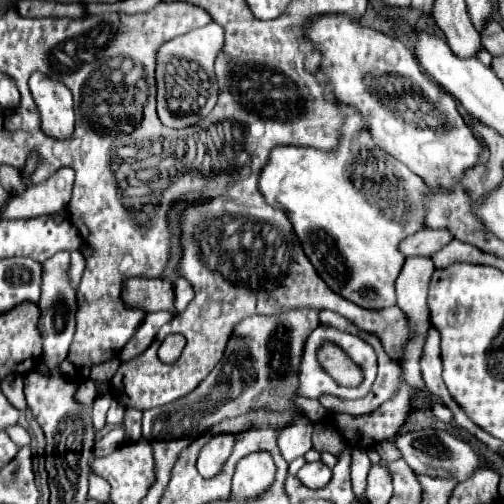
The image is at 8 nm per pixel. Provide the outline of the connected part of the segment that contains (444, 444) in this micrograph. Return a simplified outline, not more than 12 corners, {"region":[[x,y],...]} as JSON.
{"region":[[445,430],[395,436],[401,458],[419,474],[469,478],[471,446]]}

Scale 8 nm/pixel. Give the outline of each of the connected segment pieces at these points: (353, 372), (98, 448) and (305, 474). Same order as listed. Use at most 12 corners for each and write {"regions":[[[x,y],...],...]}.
{"regions":[[[323,344],[319,364],[337,384],[355,388],[363,380],[337,344]],[[113,428],[95,444],[95,456],[119,450],[125,440],[123,428]],[[307,462],[297,478],[307,488],[323,488],[331,468],[323,462]]]}

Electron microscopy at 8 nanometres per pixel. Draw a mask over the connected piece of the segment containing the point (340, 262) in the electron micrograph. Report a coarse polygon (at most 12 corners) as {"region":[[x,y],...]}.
{"region":[[345,116],[275,146],[257,188],[361,308],[395,304],[427,186]]}

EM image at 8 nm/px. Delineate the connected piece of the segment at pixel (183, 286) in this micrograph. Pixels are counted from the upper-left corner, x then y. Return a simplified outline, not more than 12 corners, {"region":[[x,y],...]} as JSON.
{"region":[[183,278],[175,282],[175,310],[181,312],[187,306],[189,298],[193,296],[193,288],[187,288]]}

